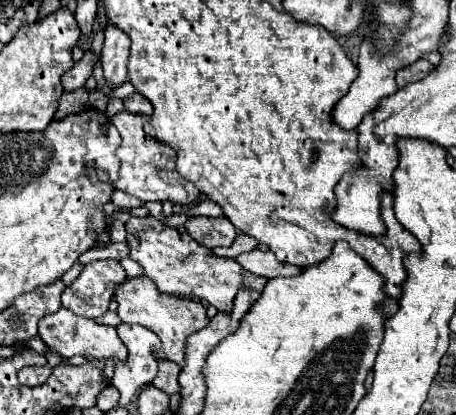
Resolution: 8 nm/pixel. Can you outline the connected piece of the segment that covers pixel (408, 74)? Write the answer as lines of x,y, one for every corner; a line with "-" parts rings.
421,59
421,61
415,61
413,65
401,69
397,73
397,85
399,87
405,87
409,83
415,83
415,81
421,81
425,79
431,71
435,71
435,65
431,65
427,59

